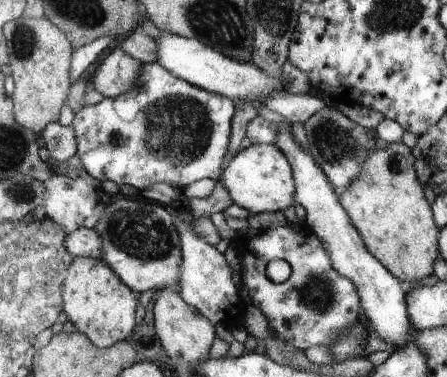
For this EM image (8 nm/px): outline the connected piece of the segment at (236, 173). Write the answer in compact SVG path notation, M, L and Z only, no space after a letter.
M252 144L247 149L242 149L229 161L220 179L233 204L245 209L250 216L283 212L290 205L296 205L295 174L292 172L292 165L275 144Z

